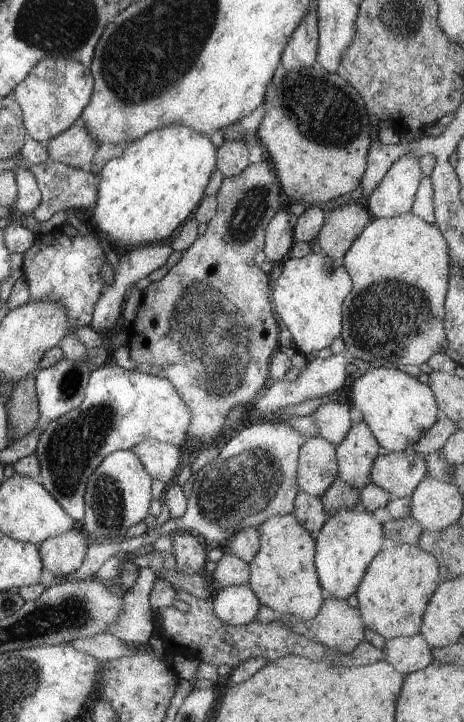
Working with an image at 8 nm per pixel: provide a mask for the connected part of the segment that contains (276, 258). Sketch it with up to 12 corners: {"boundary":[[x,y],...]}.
{"boundary":[[289,202],[265,230],[265,260],[283,262],[295,242]]}

